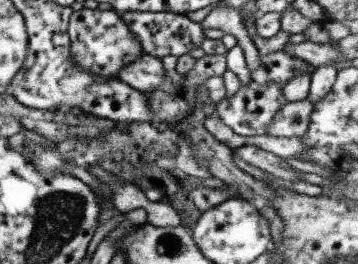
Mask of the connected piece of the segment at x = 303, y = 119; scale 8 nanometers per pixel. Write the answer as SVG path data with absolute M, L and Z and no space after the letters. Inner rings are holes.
M308 98L283 104L266 128L267 135L273 137L305 135L314 108L315 105Z

